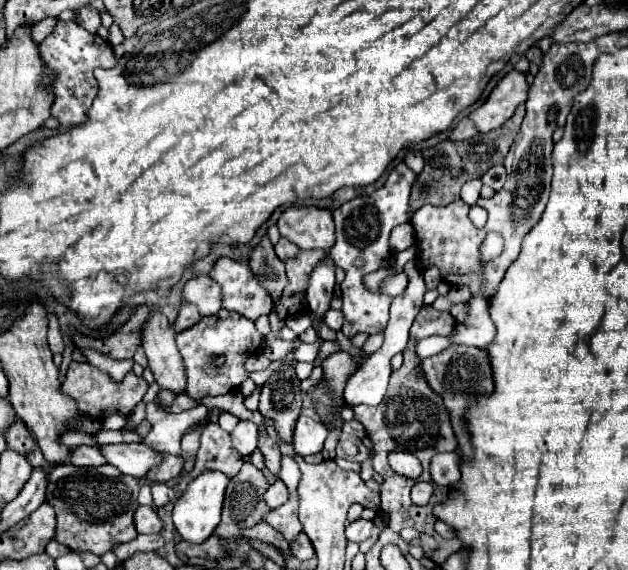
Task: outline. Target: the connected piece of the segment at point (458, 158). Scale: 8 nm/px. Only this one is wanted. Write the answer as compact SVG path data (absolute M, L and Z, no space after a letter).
M519 105L515 115L499 129L493 129L489 133L479 133L469 143L467 141L443 141L437 147L425 149L423 151L425 169L421 175L417 175L417 181L411 189L411 201L409 201L411 213L415 213L417 209L421 209L427 203L437 205L437 207L449 205L451 201L459 199L459 189L463 187L463 183L467 183L469 179L479 179L487 169L503 163L513 139L517 137L519 129L521 129L523 117L525 117L525 107Z

